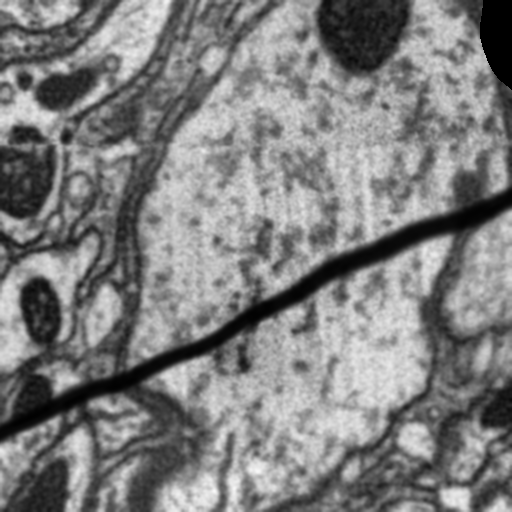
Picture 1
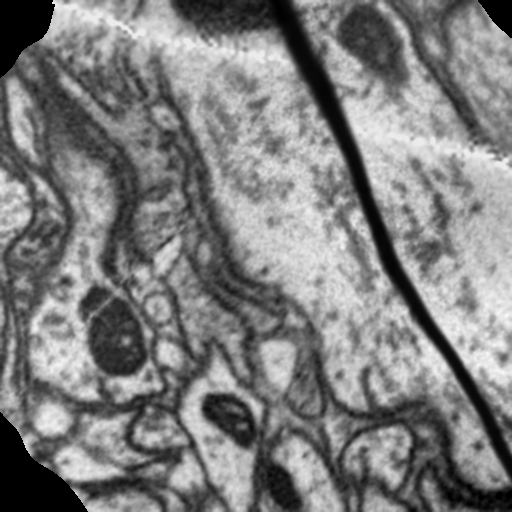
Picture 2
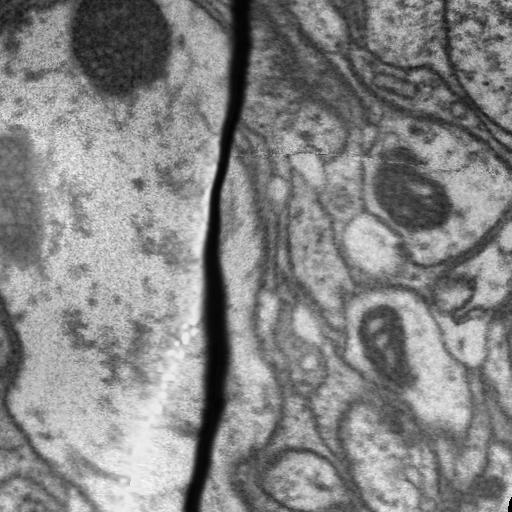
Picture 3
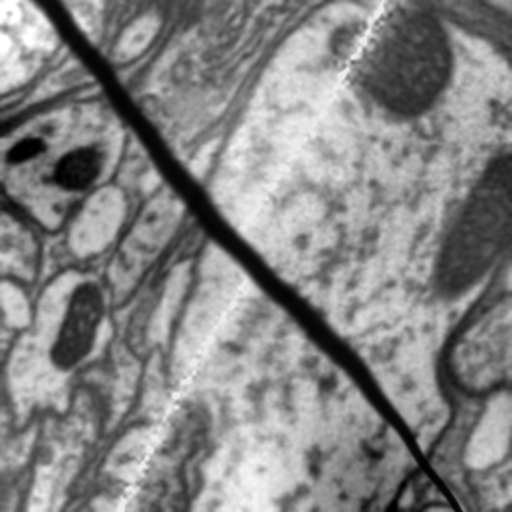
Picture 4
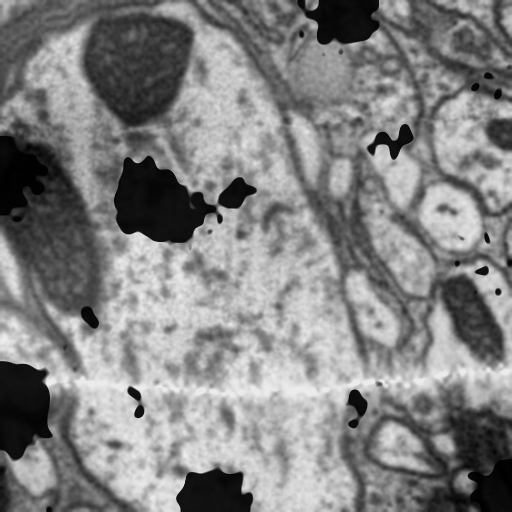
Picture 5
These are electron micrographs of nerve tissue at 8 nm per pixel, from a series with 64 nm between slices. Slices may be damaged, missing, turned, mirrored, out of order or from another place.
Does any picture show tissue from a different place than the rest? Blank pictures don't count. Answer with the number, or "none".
none

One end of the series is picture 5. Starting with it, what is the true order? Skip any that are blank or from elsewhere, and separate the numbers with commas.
5, 4, 3, 2, 1

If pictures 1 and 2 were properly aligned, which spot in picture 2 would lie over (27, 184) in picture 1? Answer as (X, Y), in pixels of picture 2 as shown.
(122, 338)

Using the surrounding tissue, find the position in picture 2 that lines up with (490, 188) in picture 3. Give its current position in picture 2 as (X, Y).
(58, 374)

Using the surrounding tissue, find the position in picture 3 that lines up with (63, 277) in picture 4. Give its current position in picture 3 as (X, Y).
(415, 309)

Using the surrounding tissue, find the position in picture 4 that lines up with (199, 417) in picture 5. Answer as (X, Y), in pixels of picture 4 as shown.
(346, 397)

